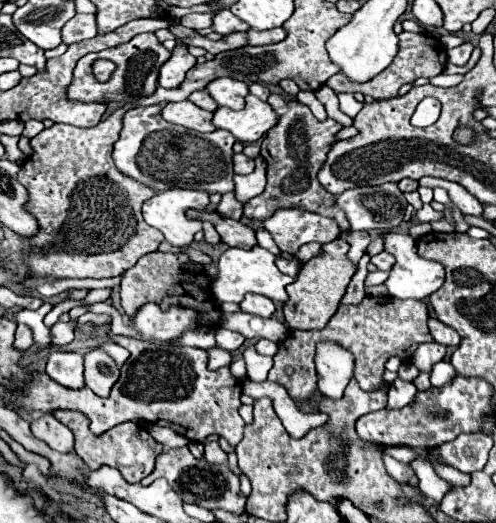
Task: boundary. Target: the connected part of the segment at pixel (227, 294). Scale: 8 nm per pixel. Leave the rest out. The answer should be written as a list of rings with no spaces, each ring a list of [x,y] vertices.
[[[254,246],[252,250],[242,250],[242,248],[230,248],[230,250],[226,250],[220,256],[220,260],[218,260],[220,276],[212,284],[214,296],[220,302],[236,302],[236,304],[240,304],[242,298],[248,292],[254,292],[254,294],[262,294],[262,296],[266,296],[266,298],[270,298],[274,302],[282,302],[284,304],[284,300],[288,298],[286,286],[294,278],[282,274],[274,262],[276,262],[276,256],[272,252],[260,248],[260,246]]]

